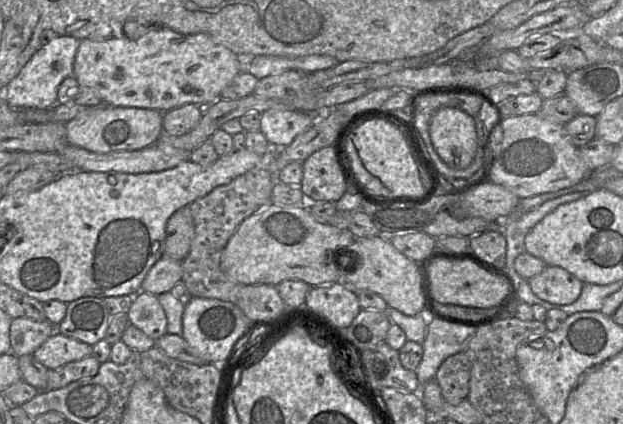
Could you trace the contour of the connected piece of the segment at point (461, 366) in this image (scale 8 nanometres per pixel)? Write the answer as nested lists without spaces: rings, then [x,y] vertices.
[[[464,351],[447,357],[438,367],[435,380],[444,401],[457,405],[469,392],[470,361]]]

